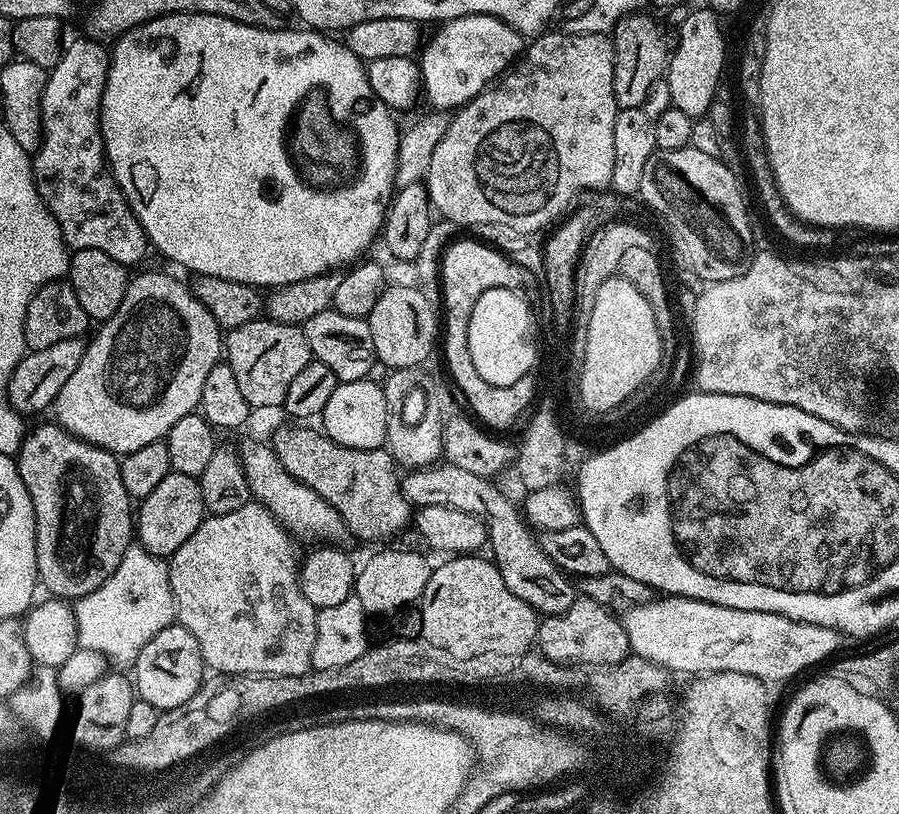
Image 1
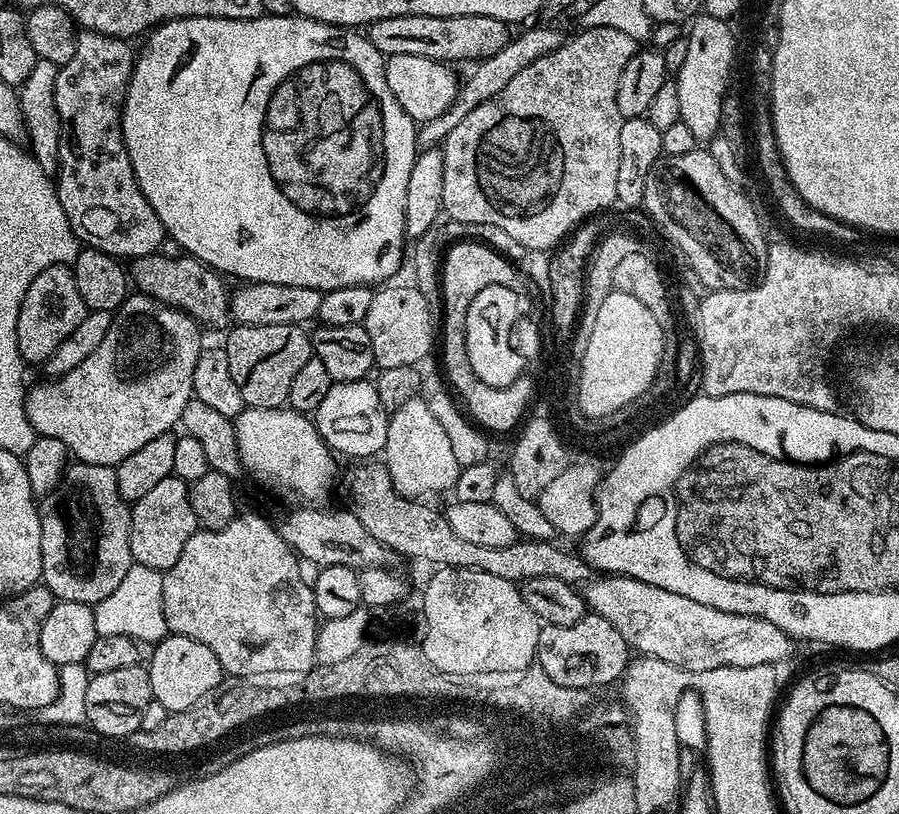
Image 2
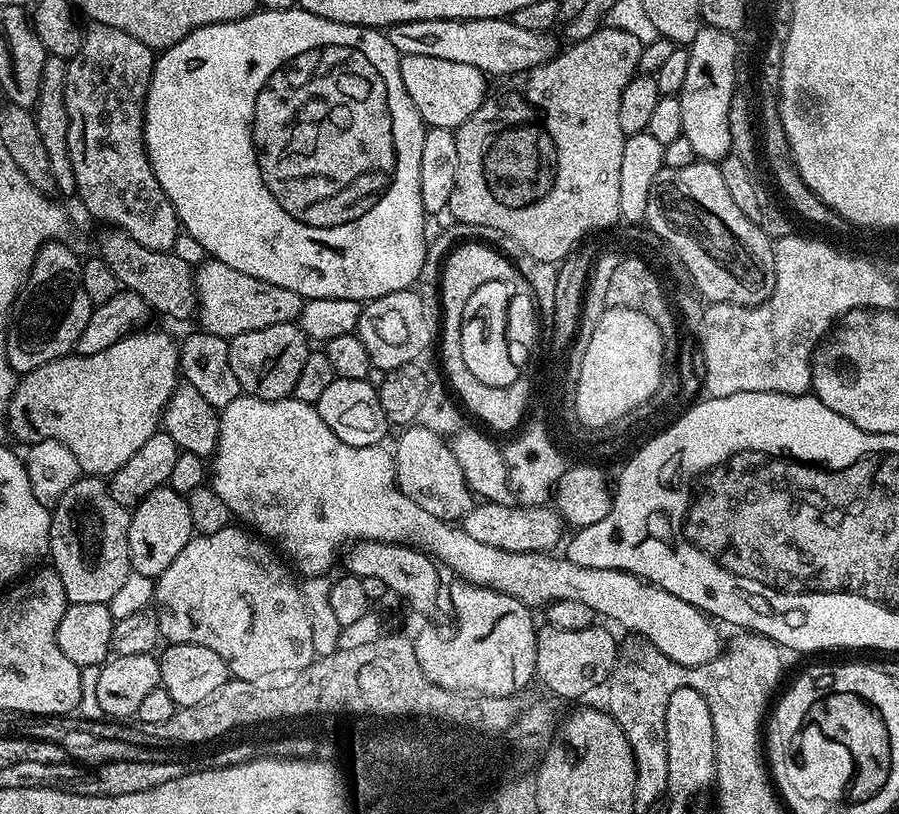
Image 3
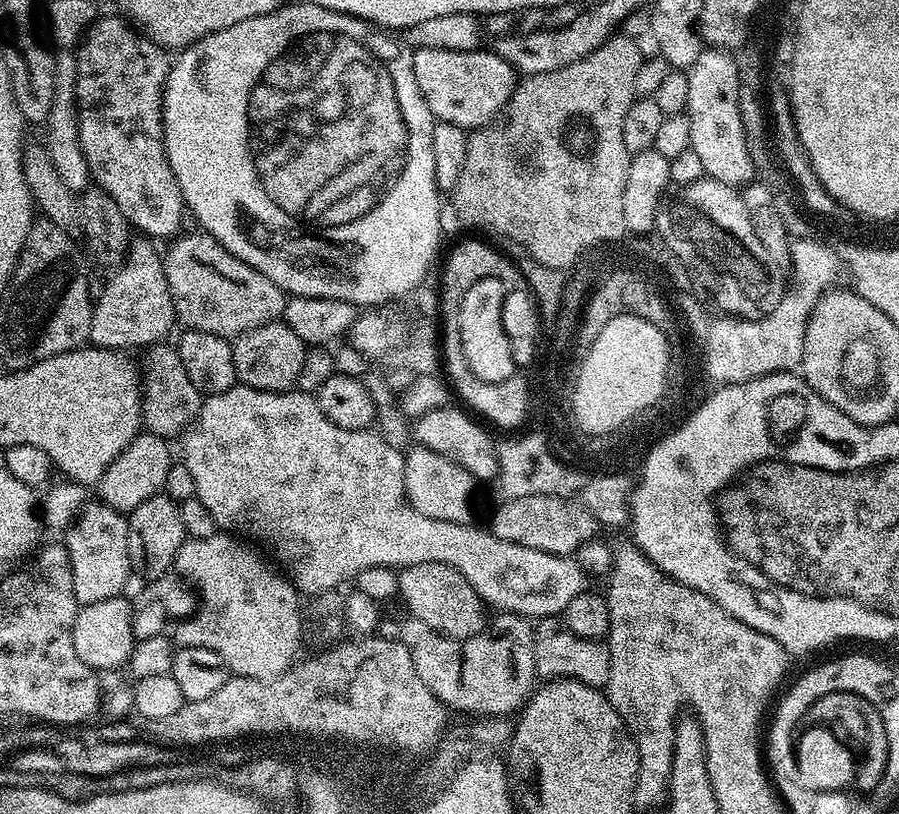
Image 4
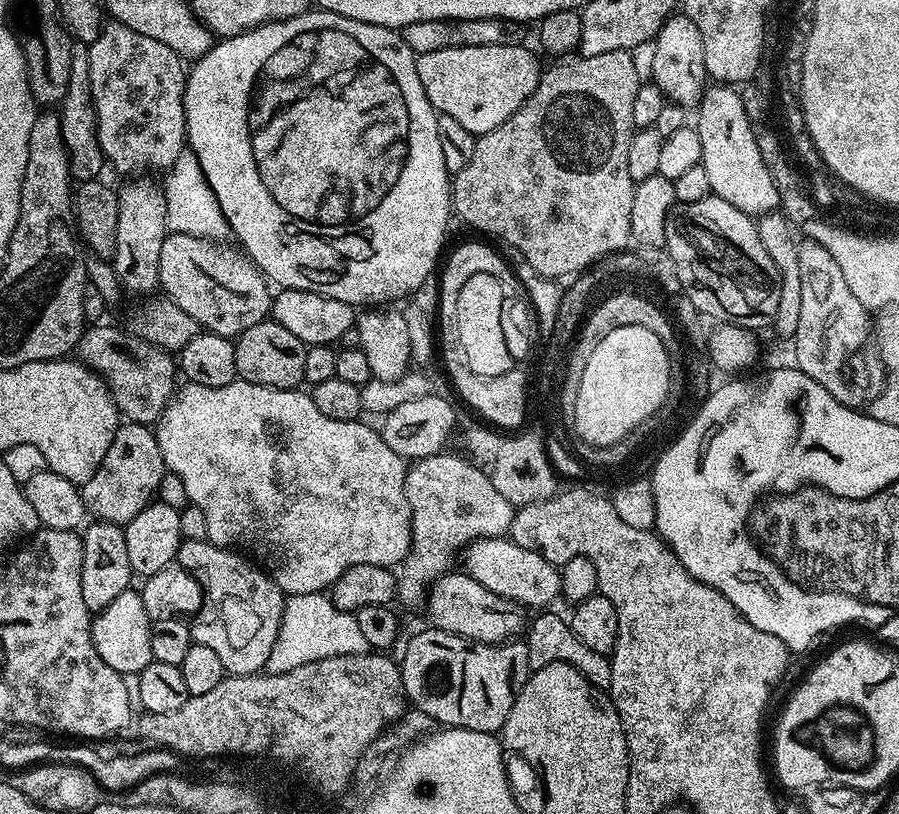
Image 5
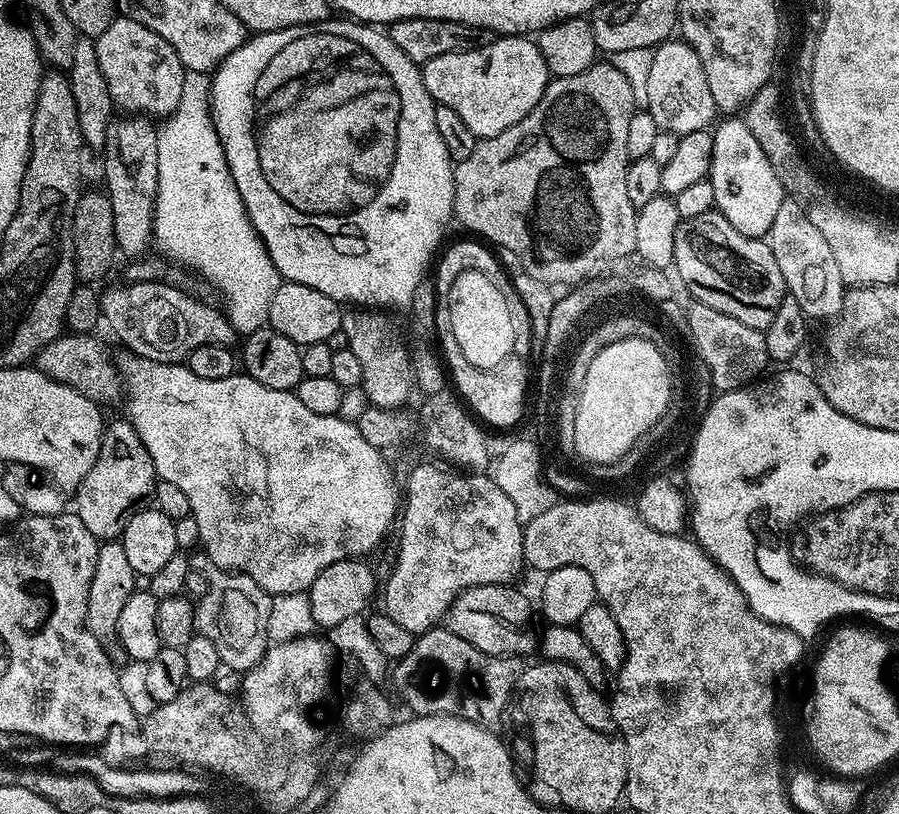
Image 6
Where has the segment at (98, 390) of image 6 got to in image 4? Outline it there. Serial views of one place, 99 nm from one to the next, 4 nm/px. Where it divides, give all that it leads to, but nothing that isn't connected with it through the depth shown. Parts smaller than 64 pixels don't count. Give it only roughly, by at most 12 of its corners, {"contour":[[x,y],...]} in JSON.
{"contour":[[171,343],[143,353],[142,424],[179,437],[202,394]]}

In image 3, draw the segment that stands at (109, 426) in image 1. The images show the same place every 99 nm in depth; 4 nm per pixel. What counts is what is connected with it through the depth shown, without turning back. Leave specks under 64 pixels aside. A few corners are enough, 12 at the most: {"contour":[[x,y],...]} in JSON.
{"contour":[[137,330],[23,373],[8,431],[111,478],[158,431],[180,345]]}

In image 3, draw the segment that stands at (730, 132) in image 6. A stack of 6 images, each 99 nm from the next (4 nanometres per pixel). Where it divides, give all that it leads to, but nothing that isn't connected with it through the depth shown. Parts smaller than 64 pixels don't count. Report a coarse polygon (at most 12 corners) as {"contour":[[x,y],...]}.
{"contour":[[702,26],[679,98],[697,157],[732,152],[736,39]]}

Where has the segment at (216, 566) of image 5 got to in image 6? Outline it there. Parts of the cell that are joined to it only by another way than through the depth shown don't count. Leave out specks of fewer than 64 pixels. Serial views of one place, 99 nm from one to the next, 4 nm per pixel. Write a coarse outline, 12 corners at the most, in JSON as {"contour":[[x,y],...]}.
{"contour":[[191,557],[208,589],[195,631],[225,669],[249,672],[270,647],[272,597],[254,578]]}

